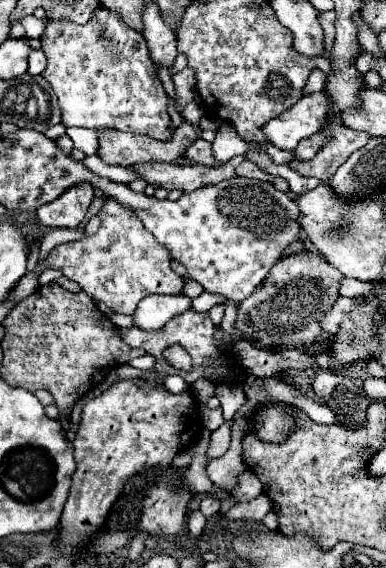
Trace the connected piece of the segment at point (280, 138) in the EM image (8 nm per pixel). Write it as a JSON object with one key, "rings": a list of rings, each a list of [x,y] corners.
{"rings":[[[312,93],[302,97],[292,109],[264,125],[268,141],[278,149],[296,149],[296,145],[318,133],[328,117],[330,99],[326,93]]]}

